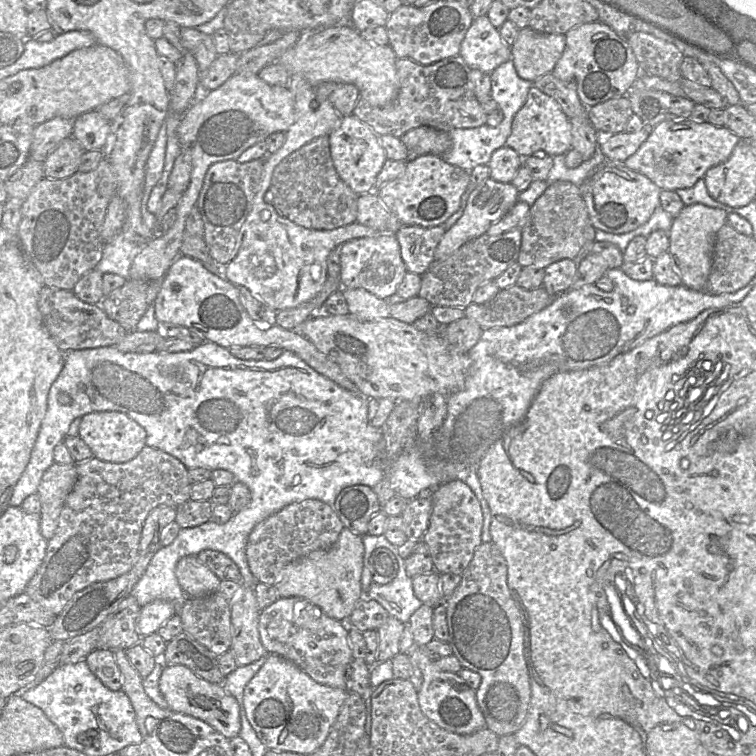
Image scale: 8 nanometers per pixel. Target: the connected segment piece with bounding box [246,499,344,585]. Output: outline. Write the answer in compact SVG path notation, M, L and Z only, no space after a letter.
M318 499L289 504L258 523L251 531L246 546L249 568L258 582L275 585L286 565L313 551L329 548L343 528L333 507Z

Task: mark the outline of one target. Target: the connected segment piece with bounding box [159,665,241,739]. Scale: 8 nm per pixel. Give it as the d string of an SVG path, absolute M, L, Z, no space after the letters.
M166 665L159 680L159 688L172 711L201 719L228 739L239 735L241 719L238 701L222 684L206 681L184 665Z

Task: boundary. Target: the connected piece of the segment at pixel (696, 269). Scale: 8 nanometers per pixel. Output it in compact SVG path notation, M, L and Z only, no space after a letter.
M703 204L686 205L674 217L668 232L668 252L674 258L682 285L695 291L705 291L712 267L713 249L720 228L727 223L727 213Z

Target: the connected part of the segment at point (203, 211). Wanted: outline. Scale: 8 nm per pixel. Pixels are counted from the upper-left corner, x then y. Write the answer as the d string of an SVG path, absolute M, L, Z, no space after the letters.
M225 160L212 164L204 177L196 206L203 221L203 239L211 258L227 264L240 246L240 231L249 214L262 177L263 160L239 163Z

